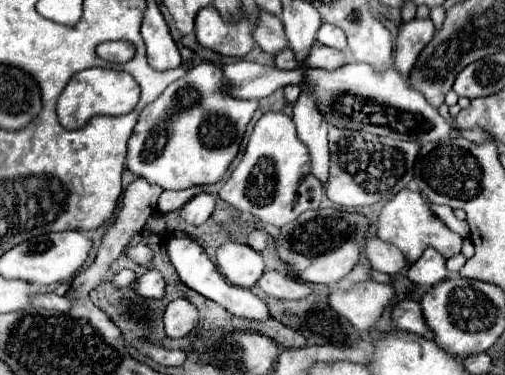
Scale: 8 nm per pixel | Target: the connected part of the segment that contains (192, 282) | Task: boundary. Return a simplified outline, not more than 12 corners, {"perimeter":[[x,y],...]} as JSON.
{"perimeter":[[168,236],[170,260],[188,288],[234,316],[264,320],[248,288],[218,274],[204,248]]}

